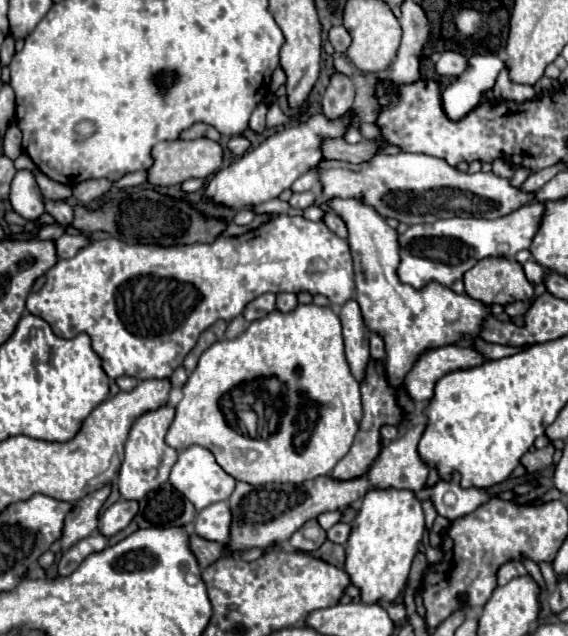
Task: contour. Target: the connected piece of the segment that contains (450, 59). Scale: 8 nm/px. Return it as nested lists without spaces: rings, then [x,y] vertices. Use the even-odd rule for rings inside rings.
[[[444,52],[436,62],[440,76],[460,76],[468,68],[468,58],[460,52]]]

